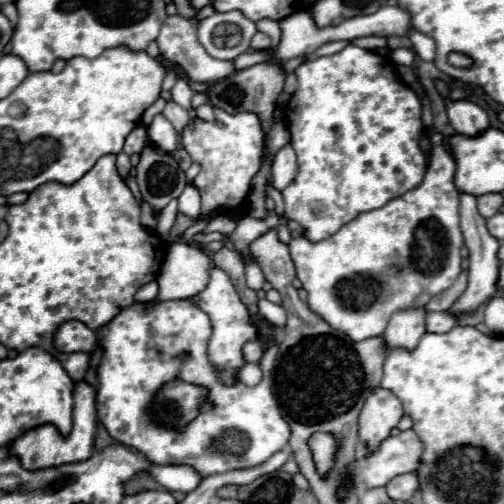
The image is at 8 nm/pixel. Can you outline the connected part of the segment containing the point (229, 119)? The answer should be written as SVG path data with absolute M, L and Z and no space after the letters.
M216 110L216 120L214 122L202 122L202 120L192 120L184 134L180 136L172 124L158 114L154 122L148 126L148 140L164 150L164 152L174 152L178 144L182 142L188 154L192 156L194 162L202 166L202 172L194 178L194 186L202 194L202 216L210 214L214 210L222 212L238 212L244 208L244 200L250 190L250 180L252 176L260 170L260 160L262 160L262 140L264 132L260 128L260 120L256 114L226 114L224 110Z

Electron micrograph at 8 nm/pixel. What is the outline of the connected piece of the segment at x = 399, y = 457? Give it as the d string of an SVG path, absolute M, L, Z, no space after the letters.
M412 430L386 438L378 452L366 458L362 444L356 446L356 464L352 478L366 488L386 486L394 476L416 472L422 456L422 442Z

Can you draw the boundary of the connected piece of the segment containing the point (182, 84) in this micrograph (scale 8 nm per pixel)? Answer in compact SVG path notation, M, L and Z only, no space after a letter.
M178 80L178 82L176 82L176 86L172 88L172 100L174 100L176 104L180 104L182 108L186 108L186 110L190 110L190 112L194 114L192 106L190 106L192 96L194 96L194 90L190 88L188 80Z

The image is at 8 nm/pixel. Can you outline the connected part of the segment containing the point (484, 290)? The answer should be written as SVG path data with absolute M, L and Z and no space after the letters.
M460 194L460 226L462 226L466 248L470 254L468 256L468 286L462 298L458 298L458 302L454 302L454 306L446 310L446 314L454 314L454 318L458 320L466 314L474 314L482 304L486 304L496 294L496 280L498 280L498 268L500 268L500 262L496 258L500 242L494 236L490 236L490 232L486 230L486 220L478 214L476 198L470 194Z

